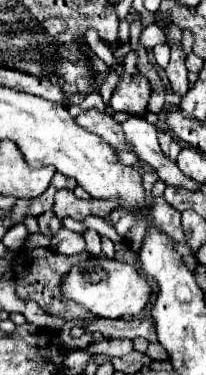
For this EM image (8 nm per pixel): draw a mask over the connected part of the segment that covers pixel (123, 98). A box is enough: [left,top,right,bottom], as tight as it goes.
[110,50,150,118]

